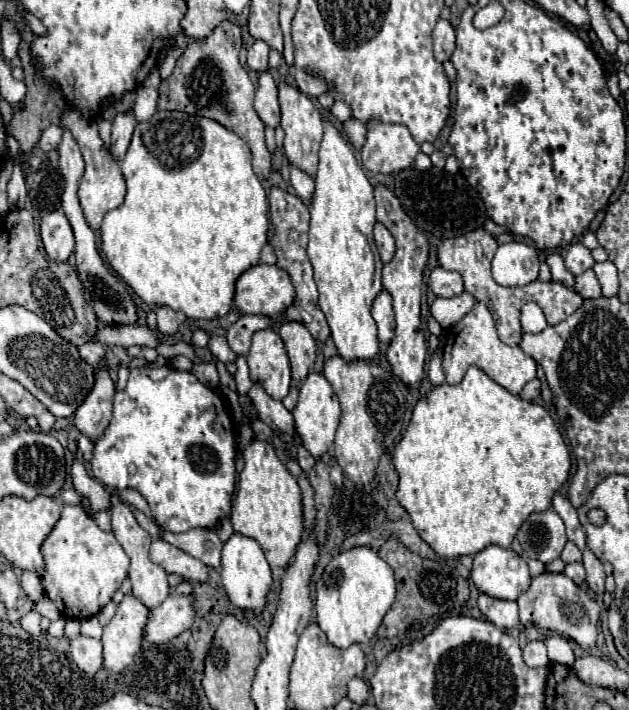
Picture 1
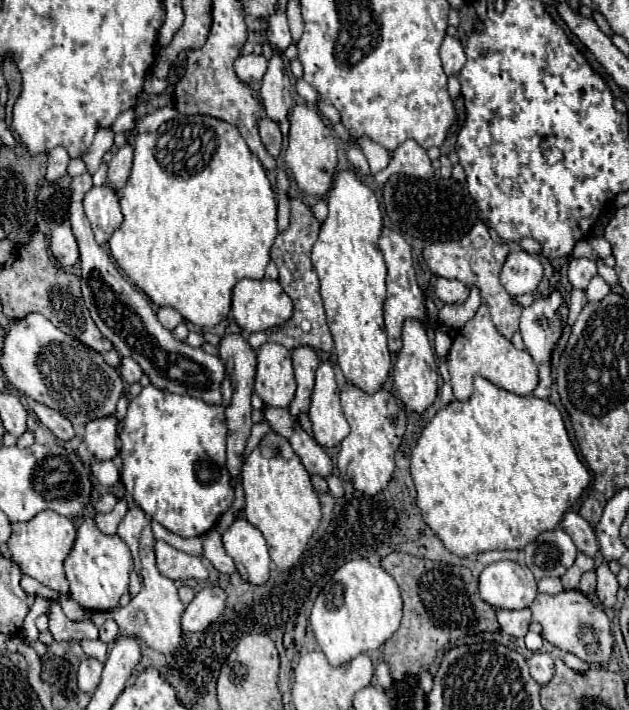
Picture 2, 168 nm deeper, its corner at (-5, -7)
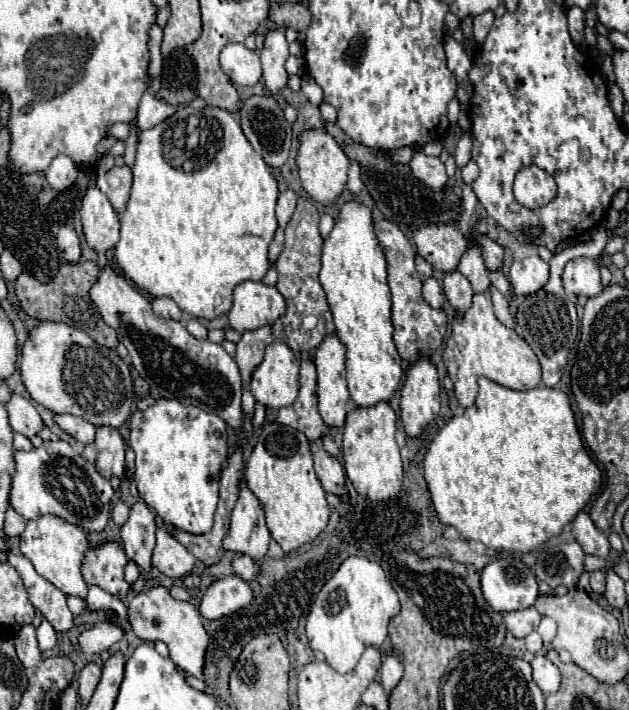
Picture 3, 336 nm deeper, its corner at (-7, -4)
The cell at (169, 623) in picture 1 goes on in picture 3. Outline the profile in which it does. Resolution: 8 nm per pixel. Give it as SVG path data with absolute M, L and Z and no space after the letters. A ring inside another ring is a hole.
M237 575L217 579L211 587L207 587L199 605L199 613L205 619L221 619L249 605L251 597L253 593L251 593L249 583L245 583Z

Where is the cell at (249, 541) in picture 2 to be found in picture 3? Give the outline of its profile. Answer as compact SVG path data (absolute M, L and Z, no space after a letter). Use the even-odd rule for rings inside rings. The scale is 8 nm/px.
M241 481L239 499L231 515L227 537L223 539L223 549L243 553L255 561L261 561L267 555L269 541L271 535L265 525L263 509L255 495L247 489L245 481Z

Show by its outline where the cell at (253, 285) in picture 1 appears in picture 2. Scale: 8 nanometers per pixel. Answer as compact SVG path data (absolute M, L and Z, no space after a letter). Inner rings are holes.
M239 280L233 288L231 296L231 312L239 328L243 330L243 336L249 336L253 332L261 332L273 326L281 326L289 320L293 314L293 302L289 296L285 296L281 284L277 280Z

